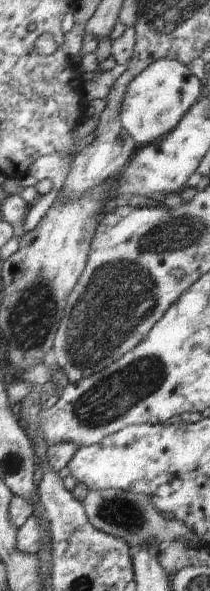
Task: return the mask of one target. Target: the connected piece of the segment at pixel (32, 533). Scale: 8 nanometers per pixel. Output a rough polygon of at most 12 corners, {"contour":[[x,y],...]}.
{"contour":[[31,516],[18,529],[23,553],[37,554],[51,542],[45,516]]}

